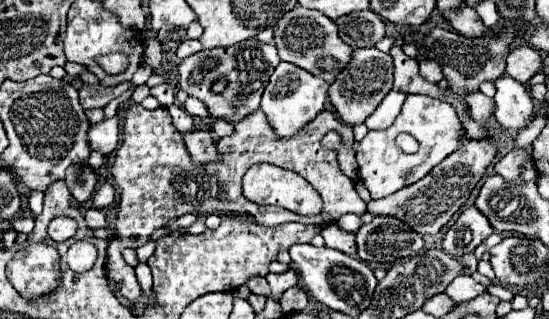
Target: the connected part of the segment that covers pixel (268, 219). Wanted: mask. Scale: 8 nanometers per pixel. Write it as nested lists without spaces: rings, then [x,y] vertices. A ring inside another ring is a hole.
[[[130,105],[126,111],[124,123],[124,139],[122,147],[116,151],[112,175],[116,181],[116,189],[120,191],[120,213],[116,217],[116,239],[108,243],[108,261],[106,275],[118,285],[118,291],[128,301],[136,301],[142,295],[142,289],[136,281],[132,267],[124,261],[124,247],[140,247],[146,243],[150,233],[158,227],[164,227],[168,221],[194,213],[194,215],[210,215],[210,213],[240,213],[256,217],[258,225],[280,225],[280,223],[314,223],[318,227],[326,227],[336,223],[346,213],[362,215],[366,213],[366,203],[358,197],[352,179],[340,173],[336,151],[322,147],[322,135],[328,131],[336,131],[342,135],[342,145],[352,145],[352,127],[344,125],[330,111],[322,111],[314,121],[310,121],[298,135],[288,141],[282,141],[274,135],[262,111],[248,115],[244,121],[234,123],[234,135],[223,137],[216,143],[218,161],[208,165],[196,165],[190,161],[186,153],[186,145],[182,135],[172,125],[172,117],[168,109],[160,107],[156,111],[148,111],[142,105]],[[256,163],[272,163],[294,171],[306,177],[316,191],[324,199],[324,211],[318,217],[300,217],[280,207],[264,207],[248,201],[242,195],[240,181],[248,167]]]

